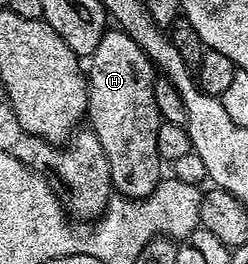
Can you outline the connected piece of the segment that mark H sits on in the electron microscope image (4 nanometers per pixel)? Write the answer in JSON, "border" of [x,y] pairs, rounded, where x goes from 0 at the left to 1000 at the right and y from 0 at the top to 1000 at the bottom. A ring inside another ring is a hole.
{"border":[[[435,114],[423,117],[411,159],[395,159],[395,174],[379,186],[363,216],[363,239],[347,258],[347,299],[355,307],[355,417],[347,428],[347,455],[359,470],[367,496],[383,500],[395,538],[411,538],[411,568],[427,568],[427,614],[444,614],[444,659],[452,663],[452,705],[456,716],[480,739],[516,746],[520,758],[573,758],[585,742],[597,742],[621,723],[633,697],[653,678],[653,655],[645,655],[645,633],[653,633],[653,610],[637,583],[637,553],[629,549],[629,496],[637,477],[653,466],[645,447],[645,420],[637,402],[621,386],[621,341],[613,337],[621,314],[621,246],[597,212],[577,197],[560,174],[540,159],[540,144],[524,144],[504,121],[480,114]]]}

